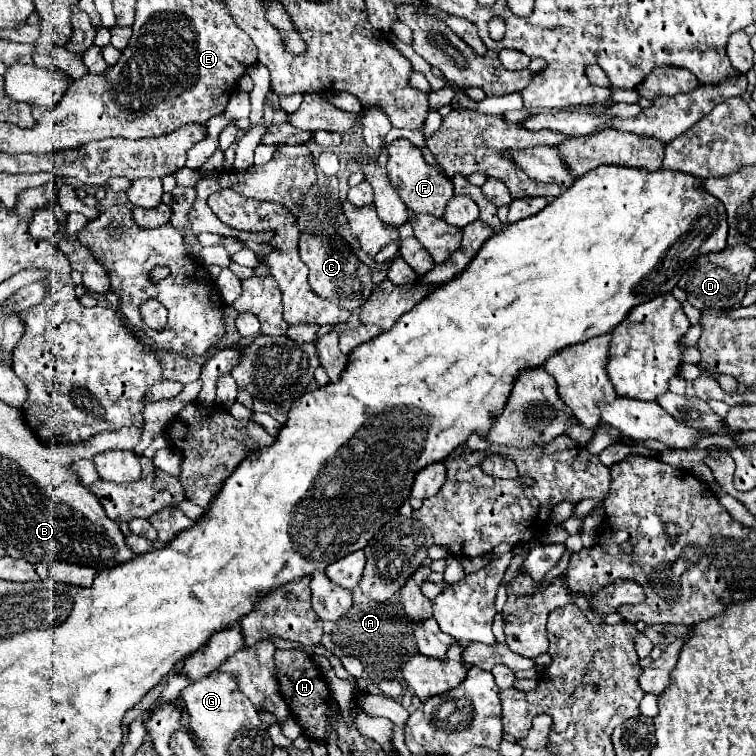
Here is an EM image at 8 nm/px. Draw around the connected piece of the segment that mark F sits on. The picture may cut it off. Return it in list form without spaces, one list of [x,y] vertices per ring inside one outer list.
[[[393,140],[391,142],[391,152],[387,160],[387,170],[389,170],[389,180],[393,188],[399,192],[401,200],[407,202],[407,206],[415,214],[431,214],[431,216],[443,216],[443,208],[453,196],[453,184],[449,178],[445,178],[437,168],[431,168],[425,160],[421,150],[411,144],[409,140]]]

